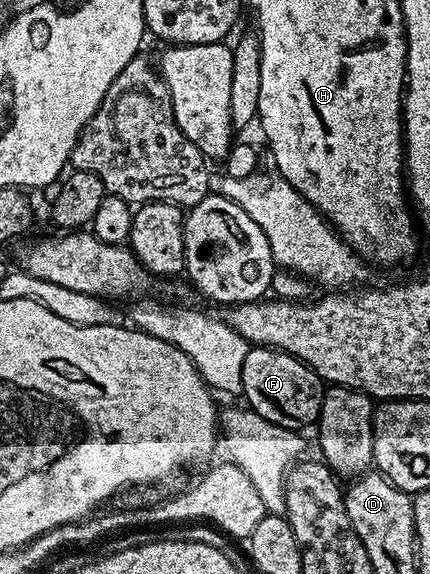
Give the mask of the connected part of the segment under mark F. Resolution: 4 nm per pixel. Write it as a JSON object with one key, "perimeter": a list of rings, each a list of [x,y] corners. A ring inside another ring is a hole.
{"perimeter":[[[252,346],[242,356],[242,386],[247,407],[256,411],[262,418],[278,426],[304,430],[307,424],[315,425],[322,406],[325,385],[320,376],[308,364],[303,364],[296,356],[267,346]]]}

